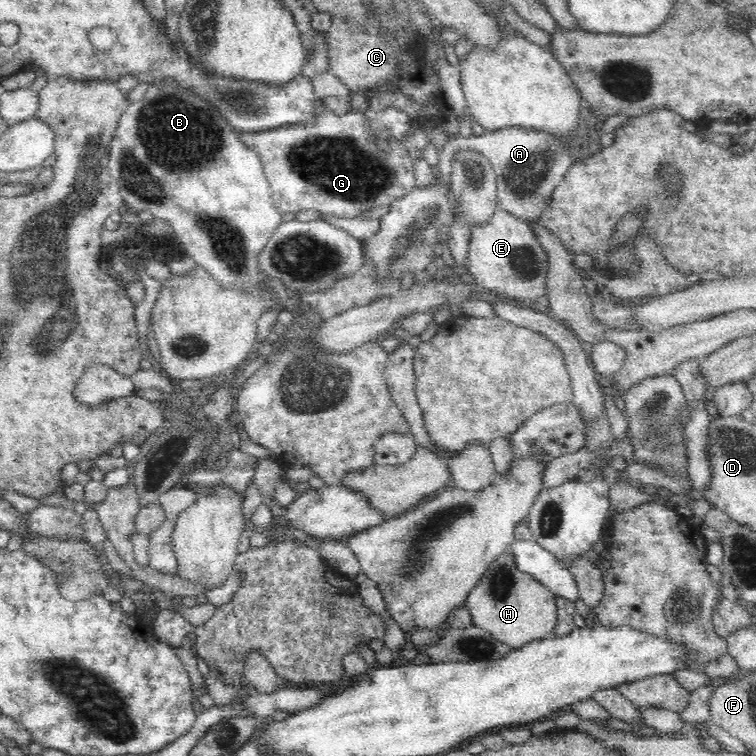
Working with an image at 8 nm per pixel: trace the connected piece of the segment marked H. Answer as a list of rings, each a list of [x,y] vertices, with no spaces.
[[[510,550],[496,556],[496,560],[488,566],[480,584],[472,588],[465,606],[471,614],[476,627],[490,633],[500,642],[513,650],[522,648],[534,640],[544,640],[553,636],[557,626],[558,611],[555,603],[556,595],[531,574],[520,572]]]

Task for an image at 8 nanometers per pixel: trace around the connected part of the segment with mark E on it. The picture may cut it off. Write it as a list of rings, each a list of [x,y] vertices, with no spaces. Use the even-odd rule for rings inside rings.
[[[498,207],[488,224],[472,227],[468,261],[469,274],[481,290],[522,305],[545,306],[548,255],[534,229],[521,218]]]

